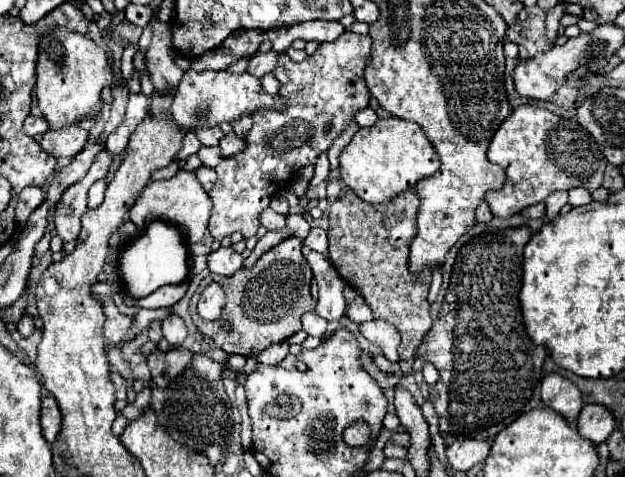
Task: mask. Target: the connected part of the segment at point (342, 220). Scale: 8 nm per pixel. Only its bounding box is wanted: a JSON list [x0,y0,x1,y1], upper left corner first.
[330,191,432,361]

